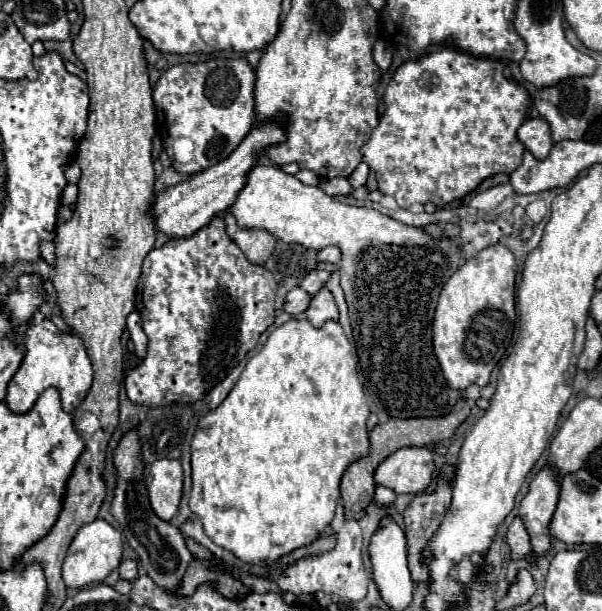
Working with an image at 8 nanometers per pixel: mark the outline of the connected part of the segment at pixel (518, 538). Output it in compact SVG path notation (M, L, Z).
M517 516L513 518L513 522L509 524L509 532L507 532L507 542L511 546L511 554L513 558L525 558L531 552L531 542L529 542L529 534L525 530L523 520Z

